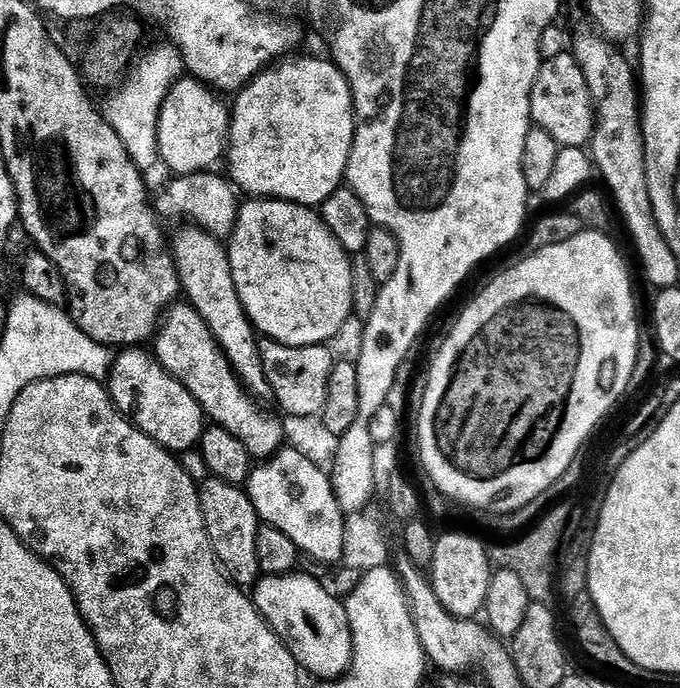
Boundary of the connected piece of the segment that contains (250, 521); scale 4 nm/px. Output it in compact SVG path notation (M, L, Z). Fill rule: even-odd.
M209 478L204 483L201 483L198 491L200 494L200 505L202 506L202 518L206 526L206 534L210 538L212 549L217 560L220 562L221 568L224 569L224 575L238 587L245 590L251 589L262 575L257 547L258 534L262 521L259 514L255 512L251 498L248 497L248 493L246 493L241 485L231 484L225 480L215 478Z

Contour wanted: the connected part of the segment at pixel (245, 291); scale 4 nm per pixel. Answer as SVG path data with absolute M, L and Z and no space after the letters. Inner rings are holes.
M248 198L241 203L240 217L236 220L236 228L226 244L230 270L234 274L234 286L238 290L238 298L242 298L242 306L246 310L252 327L261 337L269 340L277 340L286 346L301 348L302 346L314 346L315 344L327 345L344 328L348 319L353 319L354 309L352 295L354 294L354 282L352 281L352 262L350 254L340 245L338 238L326 226L323 216L319 211L304 207L303 204L291 204L288 200L273 200L271 198Z

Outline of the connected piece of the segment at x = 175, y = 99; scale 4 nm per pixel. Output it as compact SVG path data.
M181 78L164 100L164 105L158 118L158 146L160 160L177 177L193 176L196 172L207 172L215 169L216 163L223 161L228 146L228 126L230 123L230 108L223 104L221 97L208 85L195 78Z

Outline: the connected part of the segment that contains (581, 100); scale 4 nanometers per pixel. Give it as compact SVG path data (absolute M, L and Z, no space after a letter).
M552 56L540 65L540 73L532 87L530 98L532 123L535 127L546 130L550 138L561 148L584 148L591 141L596 130L596 105L588 89L586 74L578 66L575 56Z

